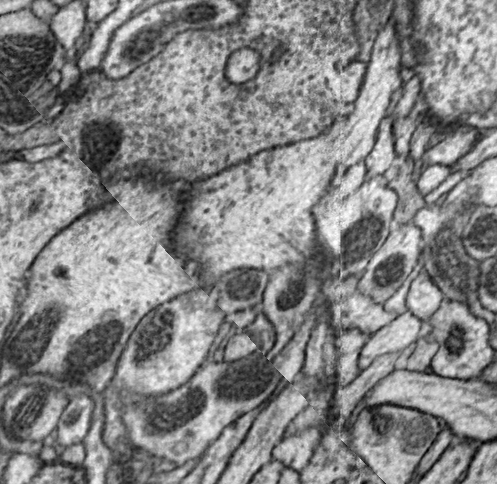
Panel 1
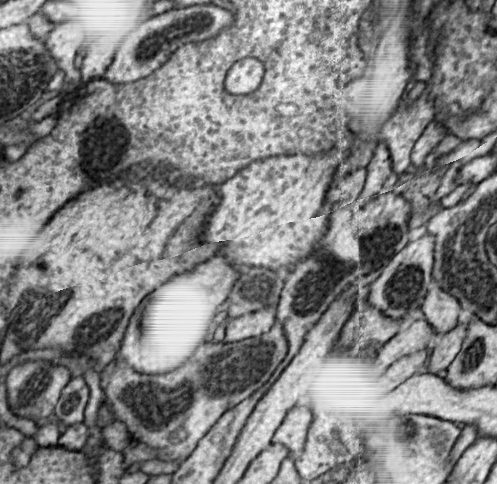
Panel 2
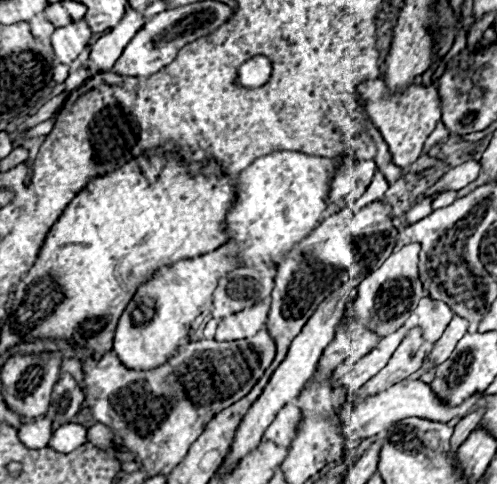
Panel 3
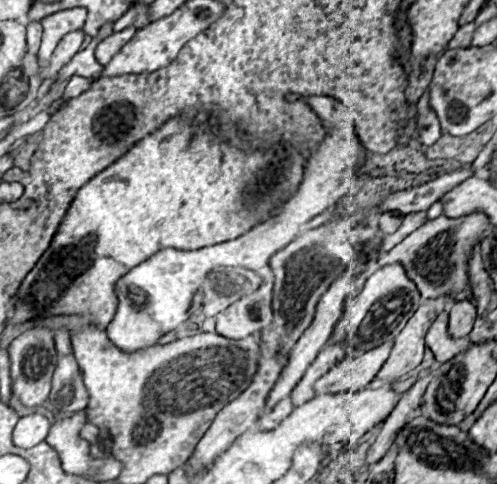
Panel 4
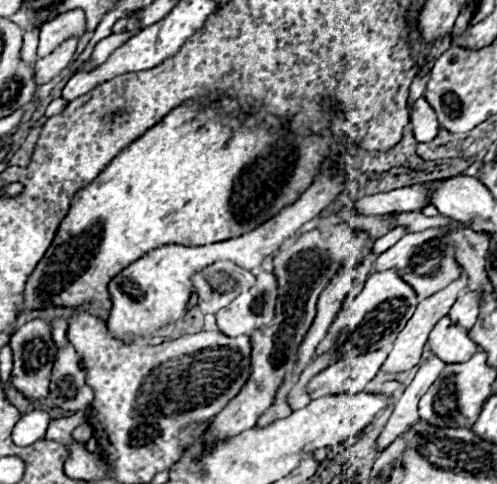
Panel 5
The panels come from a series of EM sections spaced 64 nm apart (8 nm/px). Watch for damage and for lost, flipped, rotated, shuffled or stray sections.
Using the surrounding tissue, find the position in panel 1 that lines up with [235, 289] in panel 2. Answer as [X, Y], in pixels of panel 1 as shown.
[216, 283]

